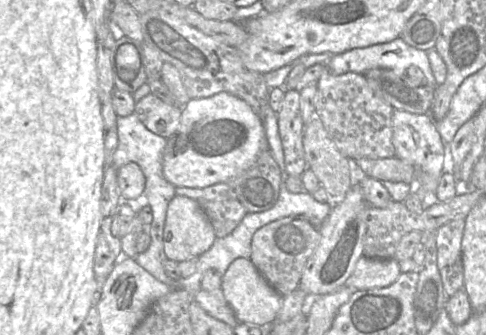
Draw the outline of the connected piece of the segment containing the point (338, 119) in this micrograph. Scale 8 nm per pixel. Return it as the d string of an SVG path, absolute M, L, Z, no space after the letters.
M325 71L316 83L315 107L325 130L338 150L347 158L381 159L396 156L392 142L394 108L376 91L364 74L348 72L334 75Z

